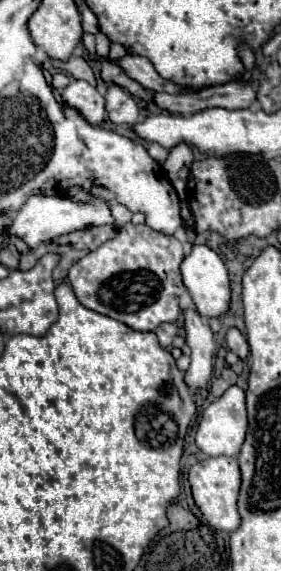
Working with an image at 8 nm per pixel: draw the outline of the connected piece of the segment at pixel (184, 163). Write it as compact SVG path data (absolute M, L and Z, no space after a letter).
M176 145L174 149L170 149L170 155L164 163L164 171L166 171L168 179L170 181L188 179L192 161L194 161L194 155L192 155L190 145Z

